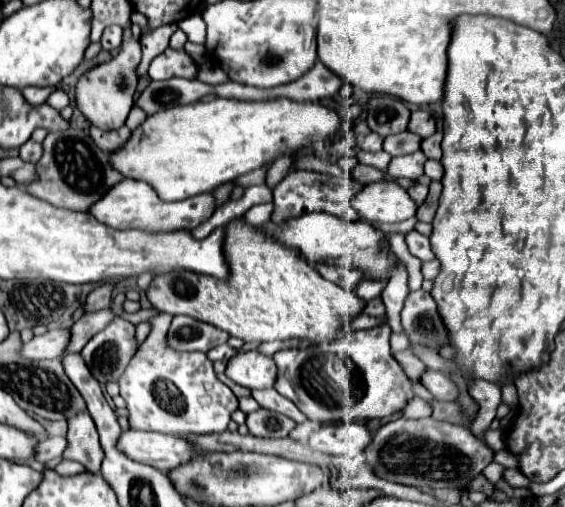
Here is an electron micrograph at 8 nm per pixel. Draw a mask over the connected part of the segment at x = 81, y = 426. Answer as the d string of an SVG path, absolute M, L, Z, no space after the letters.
M82 410L76 416L68 418L68 450L64 452L66 460L76 460L86 466L90 472L100 472L100 460L104 452L98 442L98 432L92 416Z

